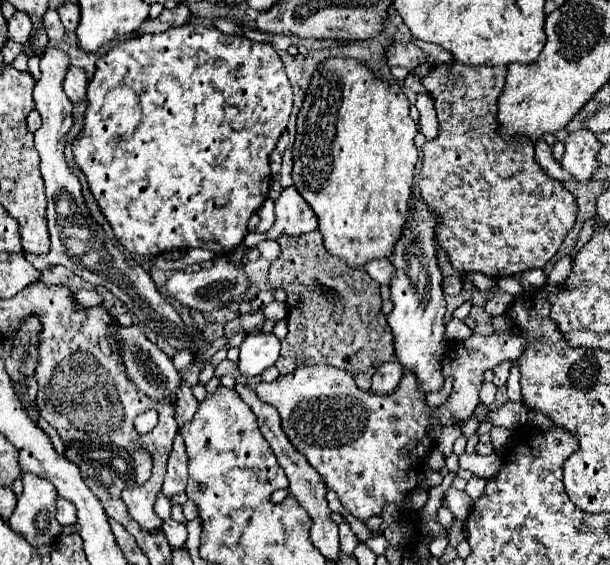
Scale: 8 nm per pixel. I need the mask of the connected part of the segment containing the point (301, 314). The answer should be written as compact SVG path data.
M320 230L302 234L302 236L278 236L276 242L282 248L282 256L270 266L270 284L272 288L282 288L288 294L288 336L282 340L280 358L276 368L280 374L290 374L294 366L312 366L312 364L330 364L336 368L348 370L362 390L370 388L372 374L382 362L394 356L392 330L386 316L380 310L380 286L366 274L364 268L350 268L340 258L328 254L322 242Z

